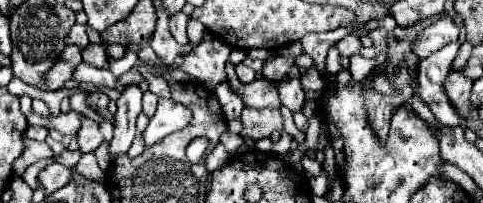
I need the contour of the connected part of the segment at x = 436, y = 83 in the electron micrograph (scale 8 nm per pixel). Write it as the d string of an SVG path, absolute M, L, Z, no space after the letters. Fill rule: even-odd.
M450 43L444 49L432 53L430 57L420 61L418 67L418 95L430 107L434 117L444 125L460 125L462 119L448 103L442 83L450 73L450 63L456 57L460 43Z

